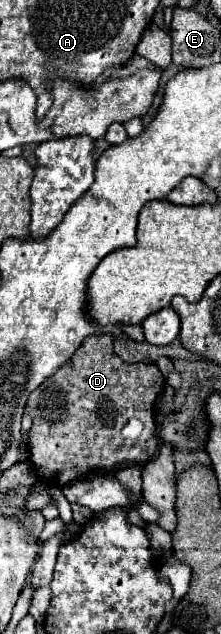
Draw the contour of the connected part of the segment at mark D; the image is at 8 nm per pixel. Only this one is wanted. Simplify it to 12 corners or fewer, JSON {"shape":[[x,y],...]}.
{"shape":[[86,337],[28,399],[38,477],[158,453],[154,363]]}

